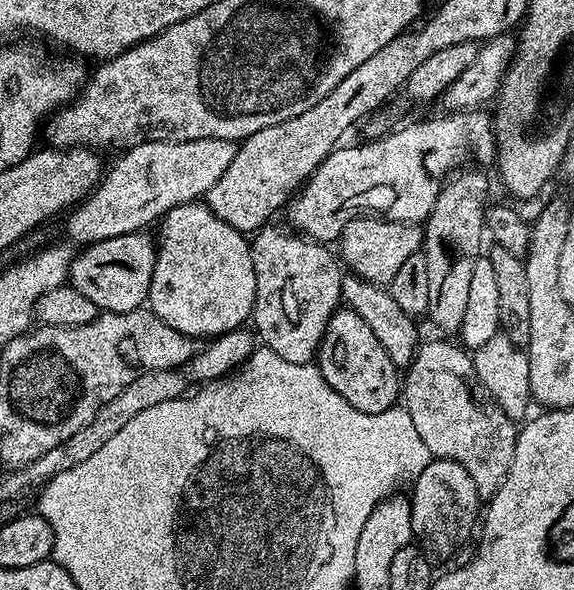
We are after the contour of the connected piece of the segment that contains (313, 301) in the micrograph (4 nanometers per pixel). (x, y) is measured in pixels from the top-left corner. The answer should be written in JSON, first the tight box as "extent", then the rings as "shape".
{"extent":[250,228,345,365],"shape":[[[271,228],[258,230],[250,242],[257,279],[253,329],[258,340],[281,359],[310,365],[316,360],[329,319],[340,308],[345,273],[326,244]]]}

